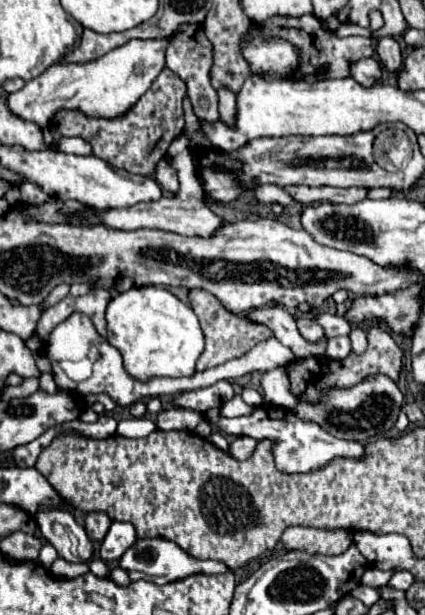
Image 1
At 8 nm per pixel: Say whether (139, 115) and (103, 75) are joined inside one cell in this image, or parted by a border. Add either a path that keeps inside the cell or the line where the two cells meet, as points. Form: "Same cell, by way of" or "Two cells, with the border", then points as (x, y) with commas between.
Two cells, with the border (62, 111), (77, 110), (92, 118), (118, 119), (137, 104), (137, 101), (149, 90), (149, 87), (151, 87), (159, 73), (166, 66)

